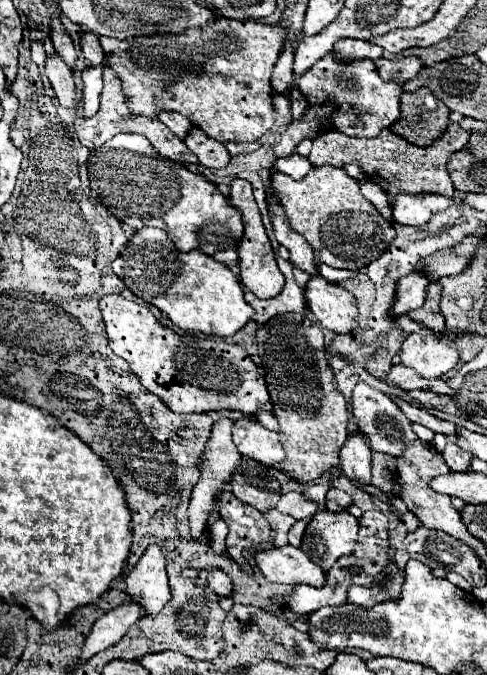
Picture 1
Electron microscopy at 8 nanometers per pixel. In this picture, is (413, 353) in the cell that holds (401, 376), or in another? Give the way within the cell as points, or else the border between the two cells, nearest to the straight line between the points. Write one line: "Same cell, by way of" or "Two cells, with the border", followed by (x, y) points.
Two cells, with the border (401, 363), (405, 364), (407, 367), (413, 368), (420, 376), (423, 376), (424, 378), (441, 378)

